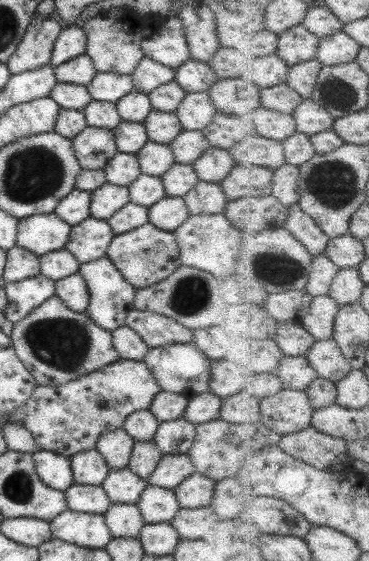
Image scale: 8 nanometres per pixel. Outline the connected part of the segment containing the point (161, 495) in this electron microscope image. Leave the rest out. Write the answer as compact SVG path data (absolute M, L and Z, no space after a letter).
M146 484L135 503L145 524L168 524L181 508L173 490Z

